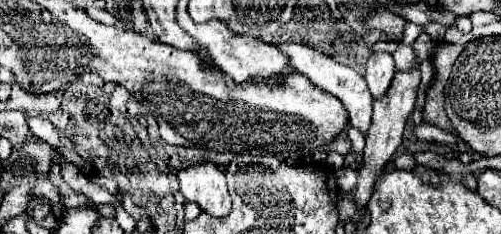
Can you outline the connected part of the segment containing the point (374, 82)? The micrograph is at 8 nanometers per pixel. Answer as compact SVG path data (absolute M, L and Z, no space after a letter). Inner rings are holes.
M372 53L366 69L366 83L374 99L382 99L392 83L396 69L390 53Z

